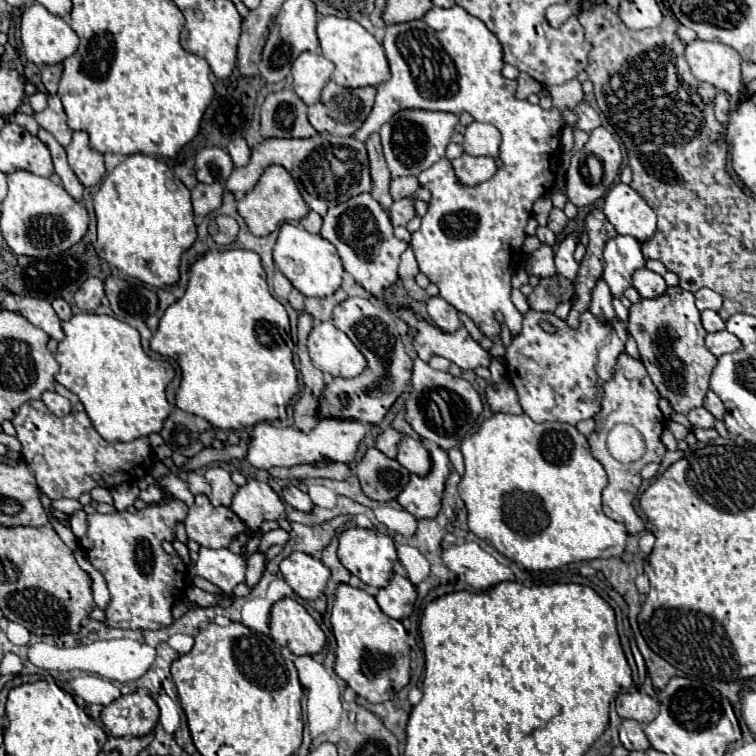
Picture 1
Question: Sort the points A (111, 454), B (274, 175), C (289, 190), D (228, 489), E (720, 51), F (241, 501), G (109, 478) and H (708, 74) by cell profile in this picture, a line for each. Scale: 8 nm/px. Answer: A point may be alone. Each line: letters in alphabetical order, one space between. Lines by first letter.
A G
B C
D
E H
F

